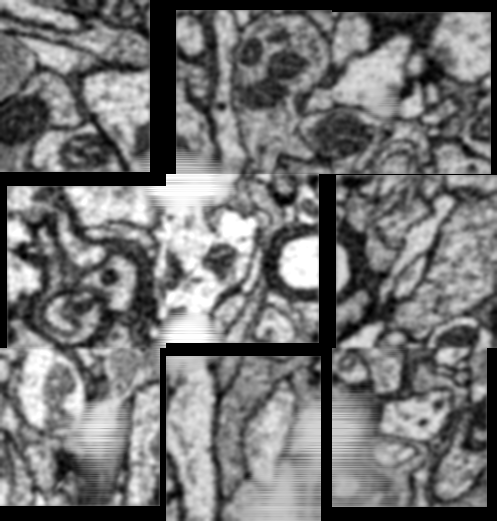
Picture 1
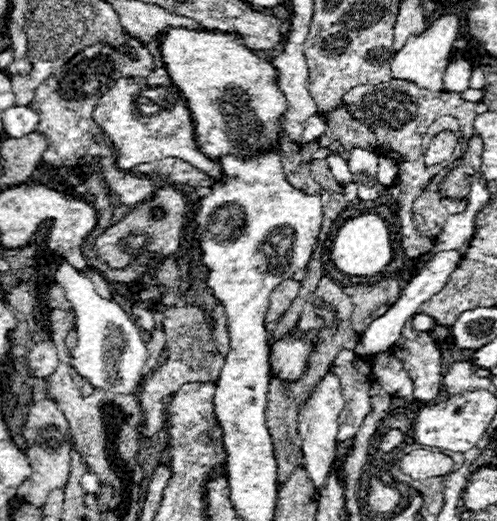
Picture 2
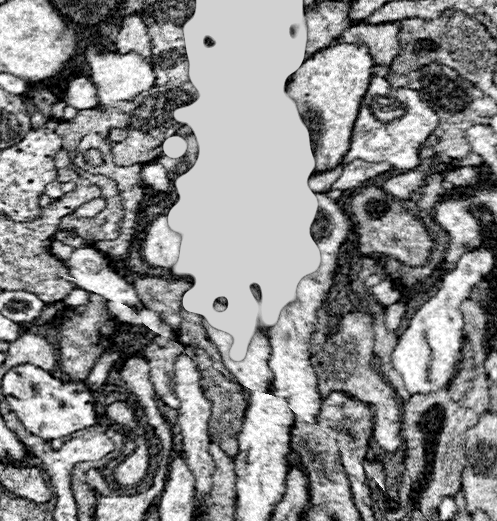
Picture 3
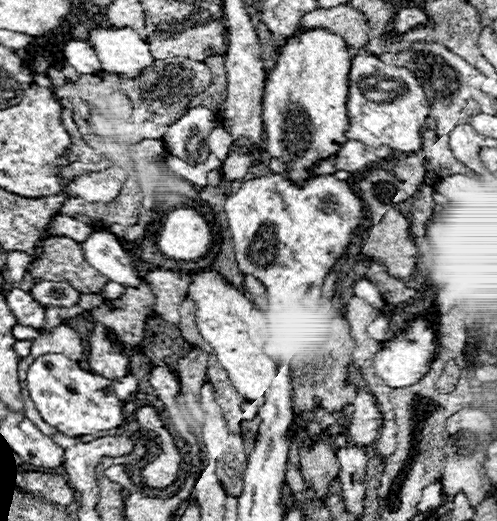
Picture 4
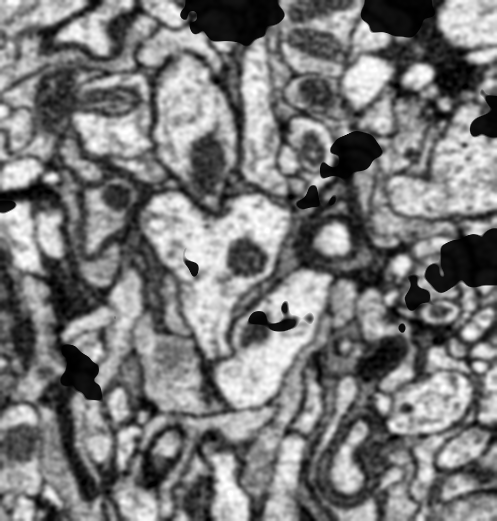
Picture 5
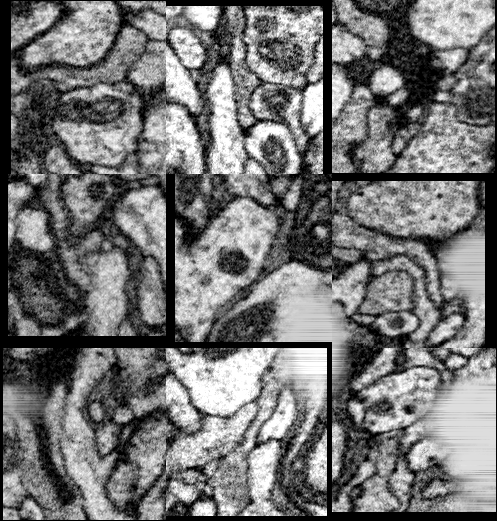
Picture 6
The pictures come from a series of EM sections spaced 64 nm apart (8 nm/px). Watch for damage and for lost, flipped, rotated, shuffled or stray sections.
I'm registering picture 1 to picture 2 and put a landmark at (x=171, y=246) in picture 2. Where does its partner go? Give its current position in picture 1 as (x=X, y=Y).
(x=119, y=307)

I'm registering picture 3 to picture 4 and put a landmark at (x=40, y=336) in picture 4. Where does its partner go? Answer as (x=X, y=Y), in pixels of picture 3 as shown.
(x=11, y=346)

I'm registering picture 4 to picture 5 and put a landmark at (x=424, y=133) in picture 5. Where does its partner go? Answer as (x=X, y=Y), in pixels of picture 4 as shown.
(x=80, y=119)

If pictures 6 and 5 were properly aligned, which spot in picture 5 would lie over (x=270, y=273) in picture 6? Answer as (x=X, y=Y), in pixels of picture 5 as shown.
(x=286, y=273)

